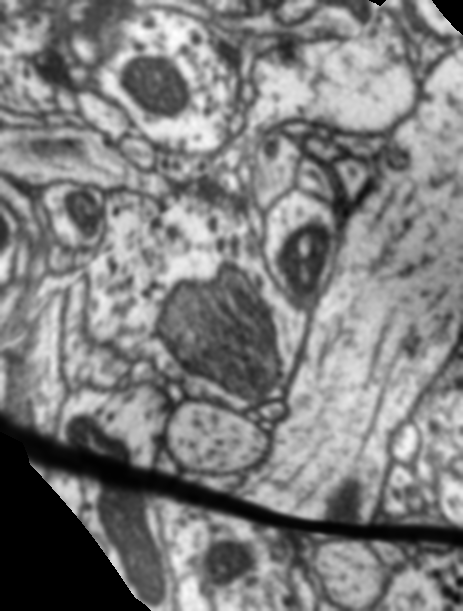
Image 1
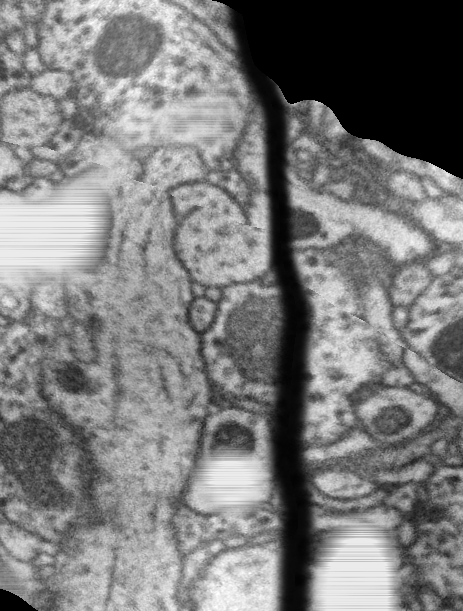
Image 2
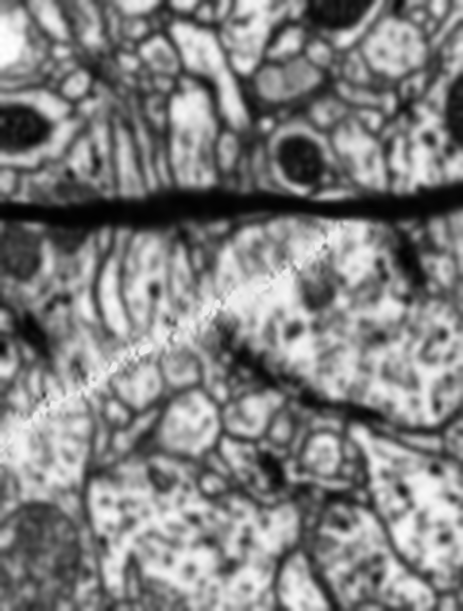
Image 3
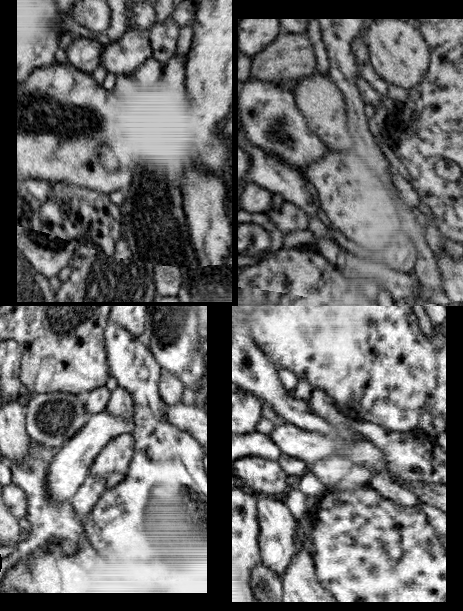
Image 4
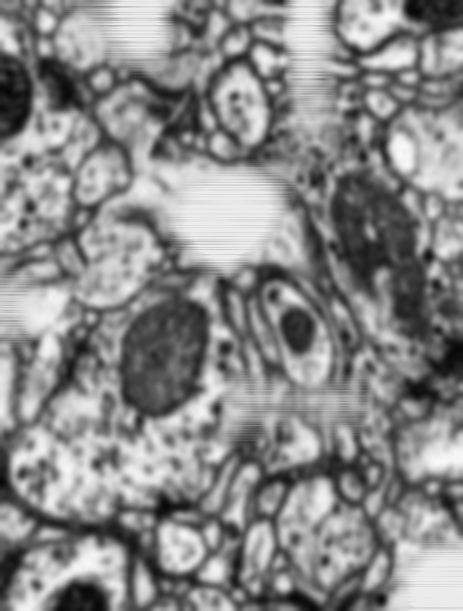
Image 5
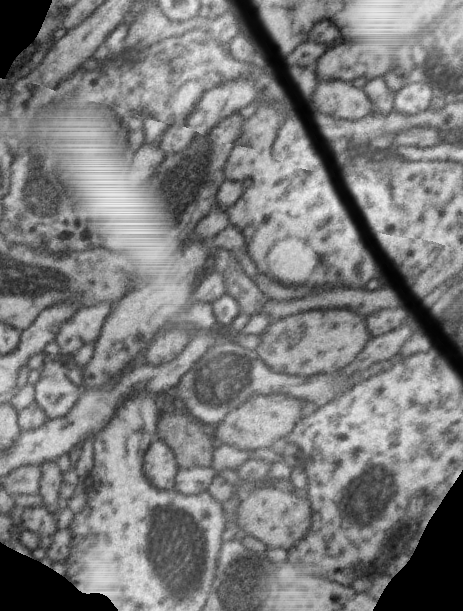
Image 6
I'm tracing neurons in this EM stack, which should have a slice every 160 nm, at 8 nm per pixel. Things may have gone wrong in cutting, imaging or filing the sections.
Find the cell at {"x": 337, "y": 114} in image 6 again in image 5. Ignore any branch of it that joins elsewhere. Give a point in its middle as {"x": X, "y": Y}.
{"x": 270, "y": 498}

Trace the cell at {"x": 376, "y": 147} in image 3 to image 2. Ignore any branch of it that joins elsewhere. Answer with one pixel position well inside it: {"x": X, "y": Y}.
{"x": 165, "y": 168}

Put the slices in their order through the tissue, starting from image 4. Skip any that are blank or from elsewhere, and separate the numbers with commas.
4, 6, 3, 5, 2, 1

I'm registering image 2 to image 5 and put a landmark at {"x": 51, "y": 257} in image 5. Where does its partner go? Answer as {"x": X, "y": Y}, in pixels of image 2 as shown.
{"x": 251, "y": 176}

